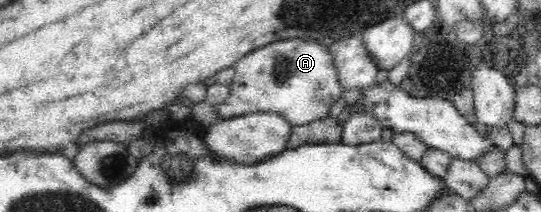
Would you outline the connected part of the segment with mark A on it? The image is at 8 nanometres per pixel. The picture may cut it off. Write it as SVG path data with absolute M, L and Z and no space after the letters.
M286 39L257 48L239 60L229 86L229 95L214 107L215 122L246 114L280 114L292 127L306 126L328 116L334 102L341 98L341 88L328 47L317 41Z

